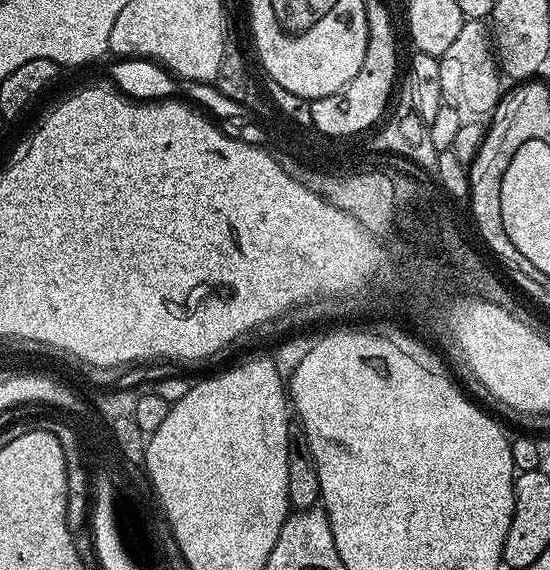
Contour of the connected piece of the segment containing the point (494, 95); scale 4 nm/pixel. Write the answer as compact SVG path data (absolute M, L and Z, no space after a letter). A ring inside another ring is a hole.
M465 20L459 36L452 45L439 56L440 85L443 100L463 112L474 113L476 117L491 114L502 96L499 68L492 54L492 35L489 26L483 20Z

